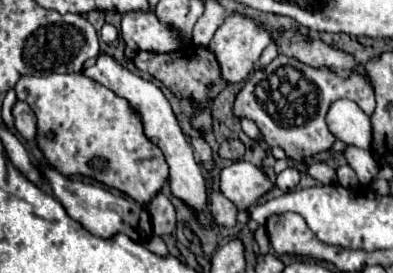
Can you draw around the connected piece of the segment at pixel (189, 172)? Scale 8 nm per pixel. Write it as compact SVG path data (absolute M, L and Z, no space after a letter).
M100 55L98 61L96 61L96 65L82 69L82 75L98 81L100 85L104 85L104 87L108 87L112 91L116 91L120 97L128 99L132 103L132 107L142 115L146 137L162 149L162 153L166 157L166 163L170 165L170 187L172 187L172 193L178 199L186 201L192 209L196 209L200 223L206 225L208 217L204 215L204 209L206 209L208 201L206 201L206 183L204 183L204 177L202 177L202 169L196 163L194 153L192 153L192 145L184 137L184 133L182 133L182 129L180 129L174 113L172 113L172 107L166 101L166 97L162 95L162 91L152 81L146 81L146 79L130 73L128 69L124 69L110 55Z

